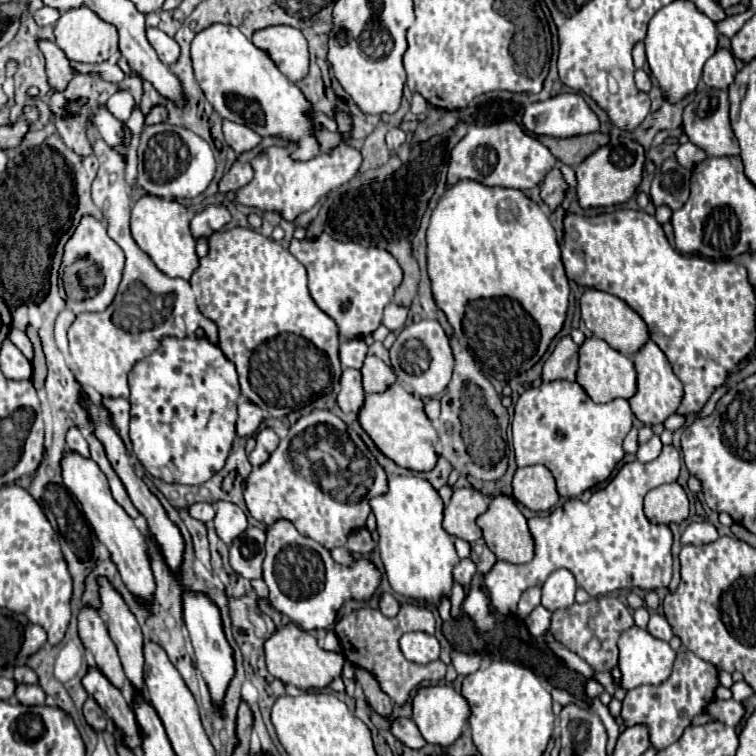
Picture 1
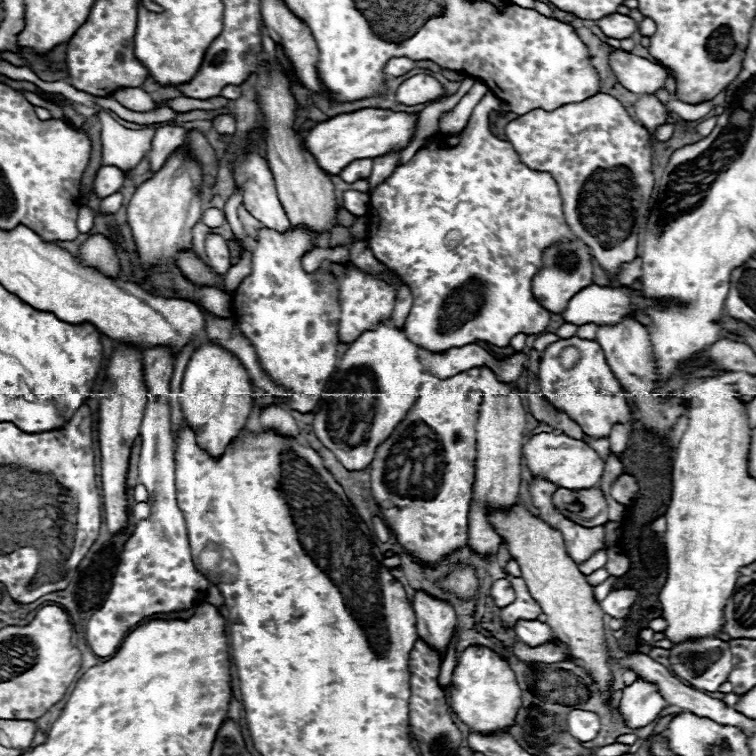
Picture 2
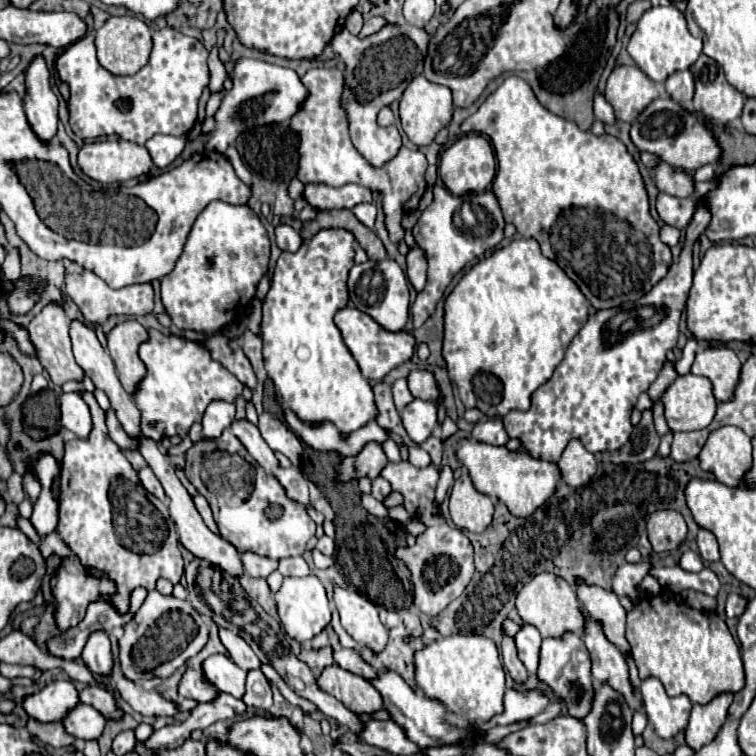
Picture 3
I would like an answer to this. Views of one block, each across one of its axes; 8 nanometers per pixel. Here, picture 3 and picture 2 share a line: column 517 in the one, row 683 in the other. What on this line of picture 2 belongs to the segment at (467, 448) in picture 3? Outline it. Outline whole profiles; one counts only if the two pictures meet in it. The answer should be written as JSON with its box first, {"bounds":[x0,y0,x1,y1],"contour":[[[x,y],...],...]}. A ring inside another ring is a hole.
{"bounds":[448,646,520,732],"contour":[[[468,646],[458,656],[458,664],[452,672],[452,684],[448,688],[450,706],[456,716],[476,732],[494,732],[514,722],[516,710],[520,708],[520,688],[508,662],[496,652],[484,646]]]}

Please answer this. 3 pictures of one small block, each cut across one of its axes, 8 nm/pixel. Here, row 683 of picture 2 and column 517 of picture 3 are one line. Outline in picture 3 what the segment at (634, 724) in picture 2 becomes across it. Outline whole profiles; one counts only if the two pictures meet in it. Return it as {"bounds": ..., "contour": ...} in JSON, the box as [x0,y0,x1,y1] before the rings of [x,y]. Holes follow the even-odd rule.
{"bounds":[514,624,542,676],"contour":[[[522,624],[520,632],[514,636],[514,640],[516,640],[520,660],[524,662],[530,676],[534,676],[538,670],[538,662],[540,662],[540,642],[542,642],[540,632],[536,628],[532,628],[530,624]]]}

